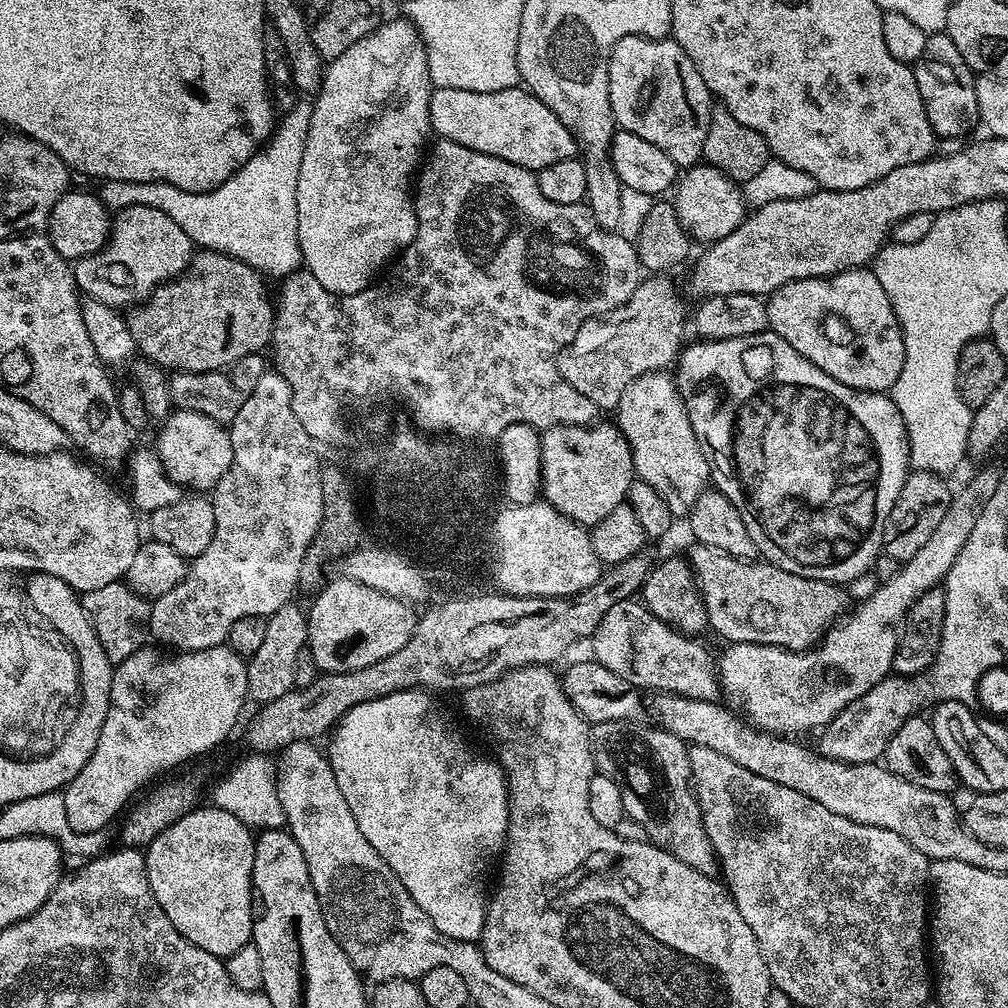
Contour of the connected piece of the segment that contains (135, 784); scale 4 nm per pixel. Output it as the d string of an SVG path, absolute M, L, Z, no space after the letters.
M219 644L197 652L177 651L173 654L159 647L152 647L156 646L138 649L130 654L130 658L111 669L108 713L100 731L98 746L94 746L90 762L86 762L82 770L78 770L78 774L62 792L66 818L76 832L105 831L109 827L107 824L133 803L132 795L139 788L147 789L155 776L160 776L195 756L204 756L207 752L214 751L231 734L232 727L244 708L244 700L249 699L248 666L245 657L239 656L233 648Z

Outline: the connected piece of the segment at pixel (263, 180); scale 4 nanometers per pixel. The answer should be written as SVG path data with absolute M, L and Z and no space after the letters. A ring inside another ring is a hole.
M300 99L283 113L267 143L217 188L208 192L191 192L164 180L105 180L98 189L100 201L109 210L154 206L154 210L162 210L166 218L182 226L193 245L210 252L225 252L264 274L270 272L281 278L291 276L302 264L300 244L296 241L298 170L302 170L302 150L306 150L306 134L310 130L313 106L311 99ZM268 236L272 240L280 240L276 248L268 248Z

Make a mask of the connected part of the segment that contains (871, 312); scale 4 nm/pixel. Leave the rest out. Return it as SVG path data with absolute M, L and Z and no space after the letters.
M848 268L836 276L795 280L772 293L766 303L769 329L830 378L863 392L887 393L898 382L906 346L894 306L875 271Z

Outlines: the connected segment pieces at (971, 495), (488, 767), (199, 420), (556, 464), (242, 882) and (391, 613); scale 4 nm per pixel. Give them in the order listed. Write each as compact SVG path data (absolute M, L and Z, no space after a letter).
M984 468L981 472L976 473L965 482L961 488L955 489L950 507L946 509L946 514L942 517L942 522L934 529L934 534L930 534L923 545L922 550L918 550L918 554L914 554L914 558L903 561L898 570L898 574L894 574L894 578L883 581L875 590L874 594L869 600L857 603L843 618L836 621L831 628L824 634L823 640L816 645L815 648L809 648L806 652L792 652L789 648L775 648L769 644L732 644L728 649L721 654L720 660L718 656L718 684L724 692L732 700L737 700L738 703L744 704L744 712L747 723L753 728L759 728L761 732L775 734L781 738L791 737L793 734L800 734L796 732L808 732L811 728L815 730L823 729L825 724L828 724L837 714L846 706L850 706L850 702L854 702L858 698L862 698L862 694L866 694L874 686L878 686L878 682L882 682L892 672L892 663L894 662L894 654L896 653L896 646L900 643L900 629L905 620L908 618L908 611L910 606L914 606L914 602L922 594L926 594L931 588L937 587L947 576L950 566L954 566L954 558L958 558L958 554L962 554L962 546L966 546L966 538L970 538L970 533L974 530L974 525L978 523L978 518L982 518L982 510L986 510L986 502L990 502L990 498L994 498L994 490L998 490L1000 485L1001 469Z
M405 690L391 692L382 698L374 698L370 702L362 702L351 708L344 717L331 729L332 741L326 747L326 755L330 766L334 770L334 782L338 782L338 790L342 790L342 798L346 798L346 806L350 806L350 814L354 814L354 822L358 822L358 830L362 830L362 838L378 850L382 862L394 870L398 882L406 886L410 898L422 906L426 918L442 930L442 934L450 934L450 938L458 938L462 942L479 941L484 923L486 910L490 899L490 884L488 875L493 875L494 865L501 859L508 839L508 780L504 771L491 755L479 756L470 745L464 741L456 720L435 700L435 695L424 690Z
M173 411L167 420L159 425L154 451L166 474L184 490L211 490L230 470L232 461L232 443L228 428L206 418L206 414L197 412Z
M615 423L559 424L540 432L540 490L543 499L563 516L571 516L577 524L591 526L602 522L610 510L625 503L636 476L630 446Z
M197 806L188 812L174 826L166 826L154 842L150 842L144 852L146 874L150 882L150 890L158 902L160 909L174 922L174 930L182 934L194 946L206 950L206 954L214 954L227 958L234 950L242 950L252 938L252 922L254 919L254 889L252 887L252 871L254 870L253 829L248 828L234 814L226 814L226 810L215 806Z
M339 578L340 580L332 580L320 593L316 596L316 601L312 604L312 609L307 609L306 615L308 618L308 643L306 651L314 658L317 669L324 674L346 674L350 670L362 670L362 666L374 666L374 662L382 662L382 658L387 658L390 654L394 654L394 650L402 650L402 646L406 646L406 642L410 642L410 634L414 634L414 626L416 625L418 616L414 611L413 605L406 600L399 600L385 592L374 590L370 586L366 586L357 580L347 578Z

